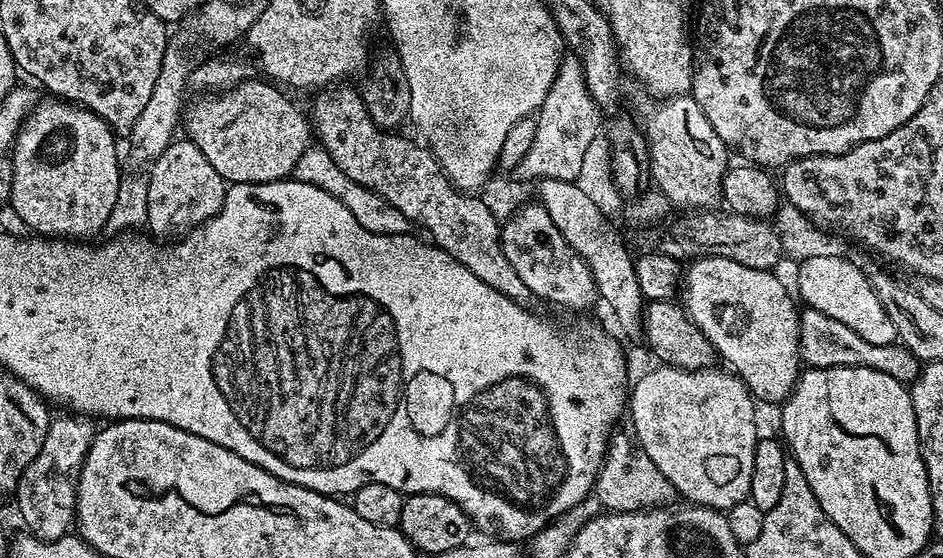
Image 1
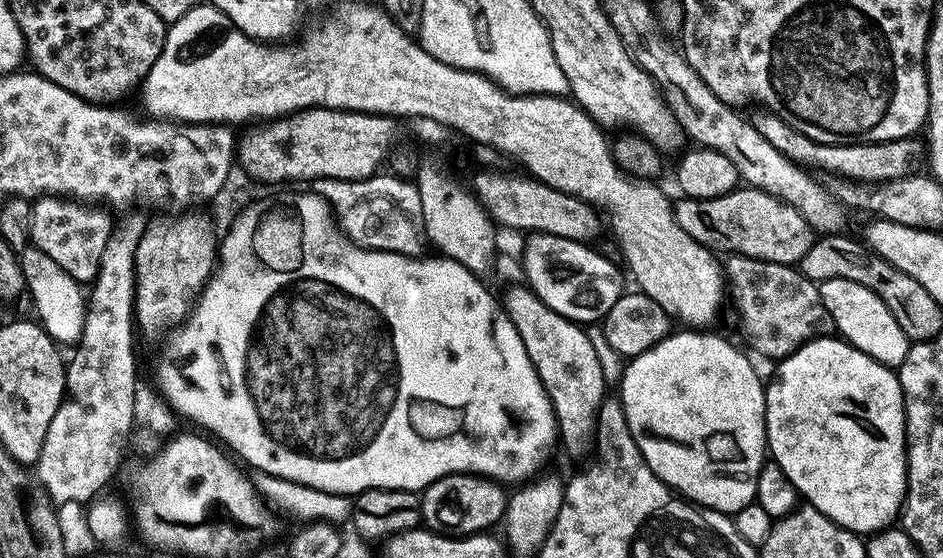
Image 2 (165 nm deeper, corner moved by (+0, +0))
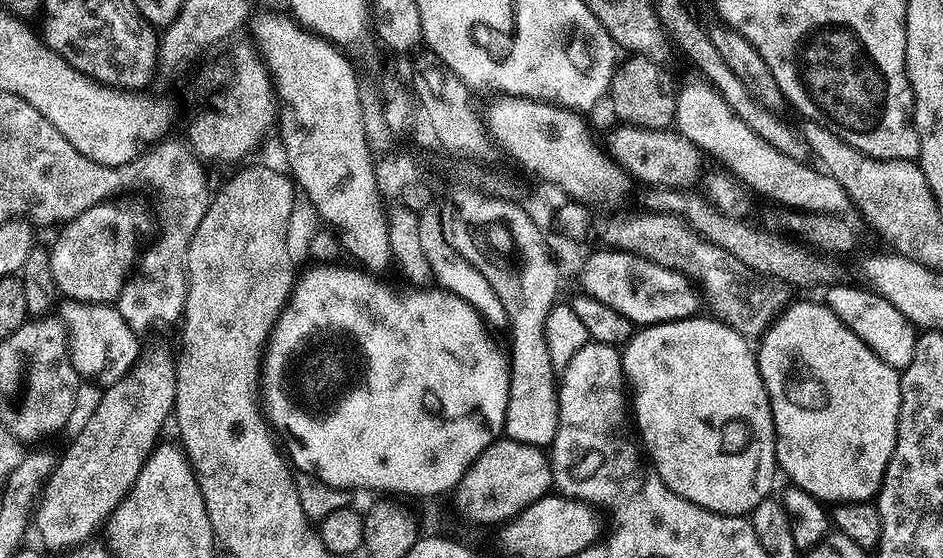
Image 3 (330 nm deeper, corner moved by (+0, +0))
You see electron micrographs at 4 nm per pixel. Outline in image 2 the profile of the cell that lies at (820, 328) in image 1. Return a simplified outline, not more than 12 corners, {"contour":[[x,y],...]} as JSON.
{"contour":[[729,255],[740,332],[779,362],[836,332],[799,267]]}

